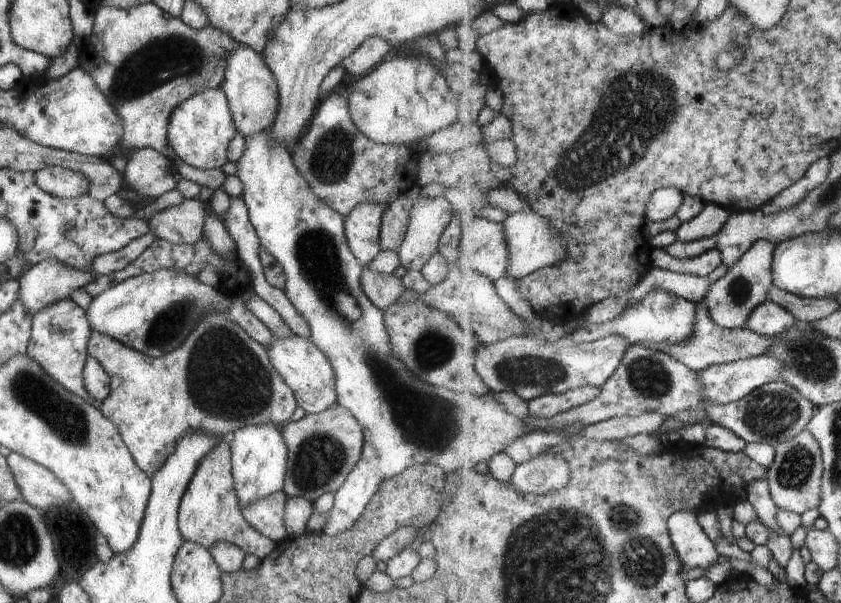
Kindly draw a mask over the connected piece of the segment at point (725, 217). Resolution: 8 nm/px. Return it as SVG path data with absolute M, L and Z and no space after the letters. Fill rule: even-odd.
M706 203L705 210L691 222L683 224L676 232L675 242L690 243L716 237L730 219L731 213L715 203Z

